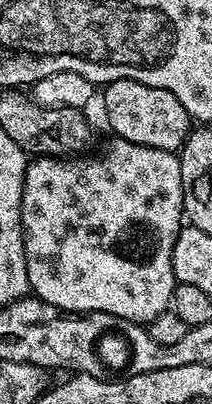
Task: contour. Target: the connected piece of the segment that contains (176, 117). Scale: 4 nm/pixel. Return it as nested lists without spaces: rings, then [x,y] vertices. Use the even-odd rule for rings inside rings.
[[[117,80],[105,85],[103,92],[106,92],[102,96],[106,120],[117,139],[136,142],[140,146],[152,146],[156,150],[178,152],[190,137],[192,117],[188,110],[184,110],[176,94],[168,94],[168,90],[135,80]]]

